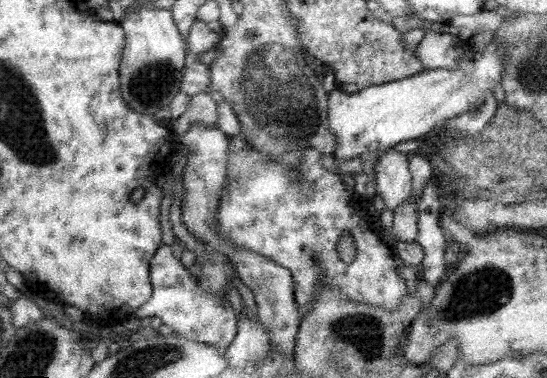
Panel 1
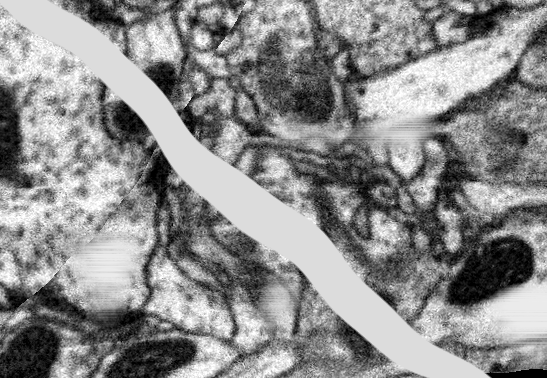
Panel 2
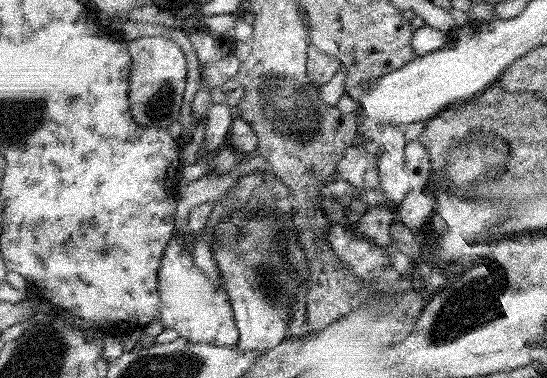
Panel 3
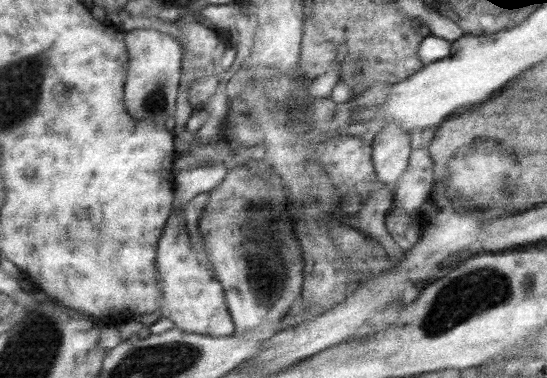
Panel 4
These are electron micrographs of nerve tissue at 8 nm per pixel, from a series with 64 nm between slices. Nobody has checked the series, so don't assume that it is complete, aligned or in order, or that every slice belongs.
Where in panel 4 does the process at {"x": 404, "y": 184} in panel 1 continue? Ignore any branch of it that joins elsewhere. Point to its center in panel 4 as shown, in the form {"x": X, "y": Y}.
{"x": 392, "y": 145}

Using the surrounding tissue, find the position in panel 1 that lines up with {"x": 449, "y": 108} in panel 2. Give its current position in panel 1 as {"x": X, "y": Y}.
{"x": 436, "y": 125}

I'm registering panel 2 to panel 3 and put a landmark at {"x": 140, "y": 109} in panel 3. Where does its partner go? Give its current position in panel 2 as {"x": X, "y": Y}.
{"x": 116, "y": 124}

